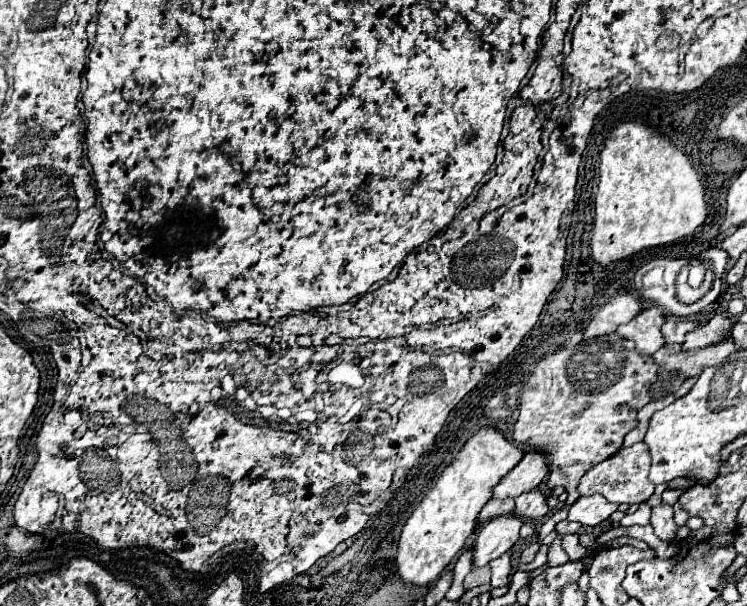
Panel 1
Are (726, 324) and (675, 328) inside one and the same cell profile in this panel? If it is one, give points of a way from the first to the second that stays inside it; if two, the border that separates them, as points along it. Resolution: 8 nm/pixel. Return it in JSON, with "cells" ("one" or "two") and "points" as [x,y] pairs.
{"cells":"two","points":[[682,344],[684,343],[685,335],[696,330],[696,328],[700,328],[702,324],[705,324],[714,316],[714,312]]}

